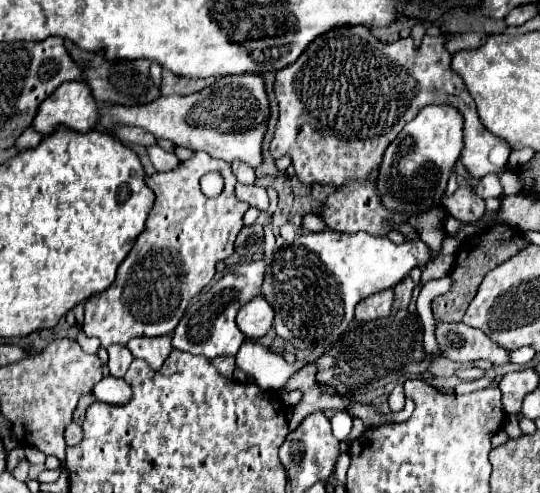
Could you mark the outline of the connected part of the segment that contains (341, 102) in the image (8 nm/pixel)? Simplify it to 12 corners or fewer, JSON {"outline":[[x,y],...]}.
{"outline":[[334,27],[276,73],[270,153],[306,187],[368,179],[428,105],[498,175],[444,37]]}

